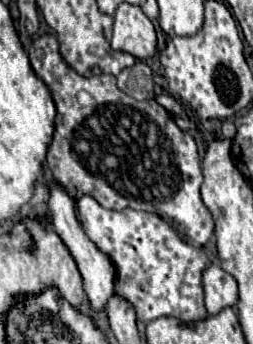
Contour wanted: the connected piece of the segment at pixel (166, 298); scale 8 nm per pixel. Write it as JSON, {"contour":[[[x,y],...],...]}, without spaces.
{"contour":[[[89,194],[77,200],[77,216],[85,234],[115,264],[115,292],[133,304],[139,320],[151,322],[159,316],[175,316],[181,322],[195,322],[207,316],[201,272],[209,264],[209,258],[201,248],[183,242],[161,216],[133,208],[123,212],[107,210]]]}

